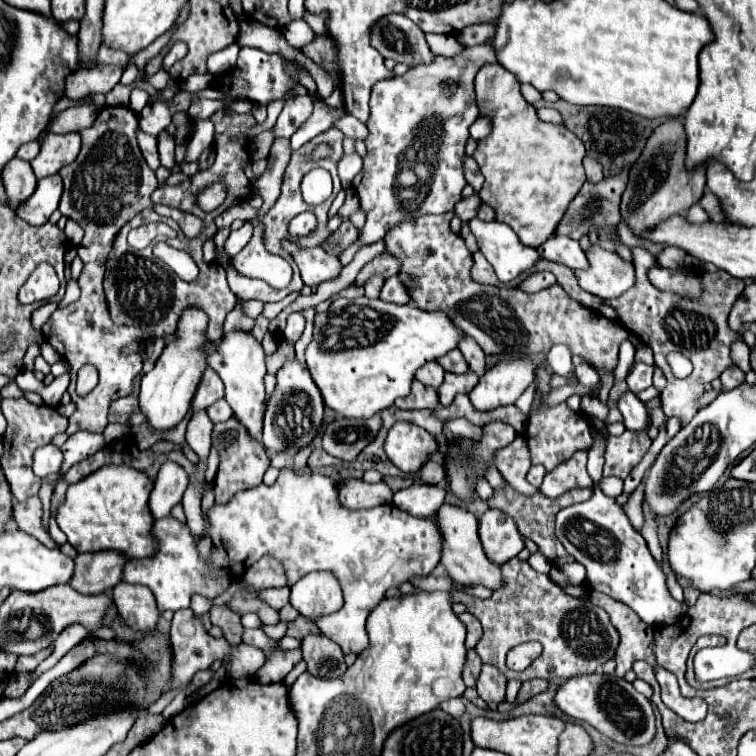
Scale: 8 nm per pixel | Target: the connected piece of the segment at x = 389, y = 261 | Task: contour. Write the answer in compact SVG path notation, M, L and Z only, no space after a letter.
M390 253L376 255L368 265L362 267L362 271L360 271L358 277L356 277L356 283L364 285L366 279L368 279L372 273L382 273L382 277L396 275L398 269L400 269L400 265L402 265L402 261L398 261L398 257L390 257Z

